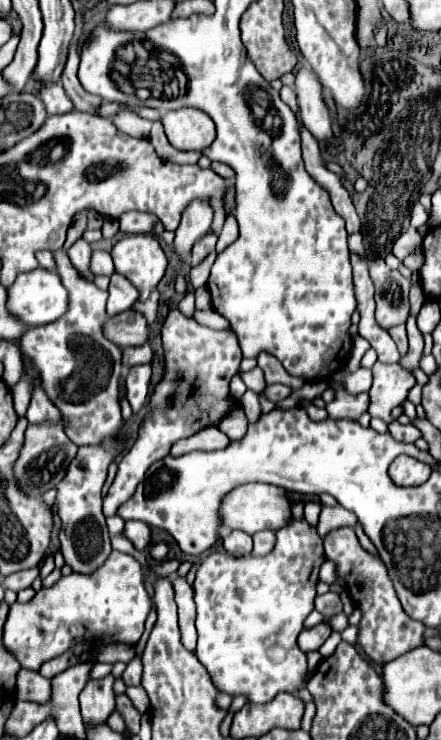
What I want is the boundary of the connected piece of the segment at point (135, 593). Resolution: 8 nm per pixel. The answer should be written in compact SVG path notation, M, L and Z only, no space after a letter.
M113 550L105 560L105 564L99 566L99 570L91 574L71 572L69 576L61 576L59 582L55 582L51 588L41 588L31 602L27 604L15 602L9 608L9 616L3 628L3 646L19 660L21 668L39 670L41 664L45 664L47 660L53 660L69 652L75 644L89 644L89 640L93 638L97 644L121 642L135 646L145 630L145 620L149 612L151 612L151 596L143 586L141 564L133 556Z

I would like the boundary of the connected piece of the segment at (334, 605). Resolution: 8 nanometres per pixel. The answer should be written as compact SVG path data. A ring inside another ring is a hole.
M327 592L323 596L315 598L315 610L319 610L325 616L333 616L341 612L341 600L337 592Z

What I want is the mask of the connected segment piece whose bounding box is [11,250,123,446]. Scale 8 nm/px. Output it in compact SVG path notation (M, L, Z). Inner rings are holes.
M55 250L53 258L57 274L69 292L67 312L55 322L25 330L19 340L19 350L23 352L23 372L21 380L11 386L11 394L17 416L25 416L35 386L33 376L37 374L47 398L59 406L59 412L63 414L65 434L77 446L85 446L117 434L117 430L123 426L119 406L121 348L103 338L103 322L107 320L107 292L99 290L93 282L79 274L65 250Z

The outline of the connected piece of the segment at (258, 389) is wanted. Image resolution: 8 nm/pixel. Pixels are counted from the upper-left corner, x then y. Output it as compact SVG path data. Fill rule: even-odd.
M253 368L253 370L247 372L247 374L241 374L241 378L243 378L243 382L247 384L247 388L253 390L255 394L261 394L261 392L265 390L265 386L267 386L267 382L265 382L265 378L263 378L263 372L261 372L259 368Z

